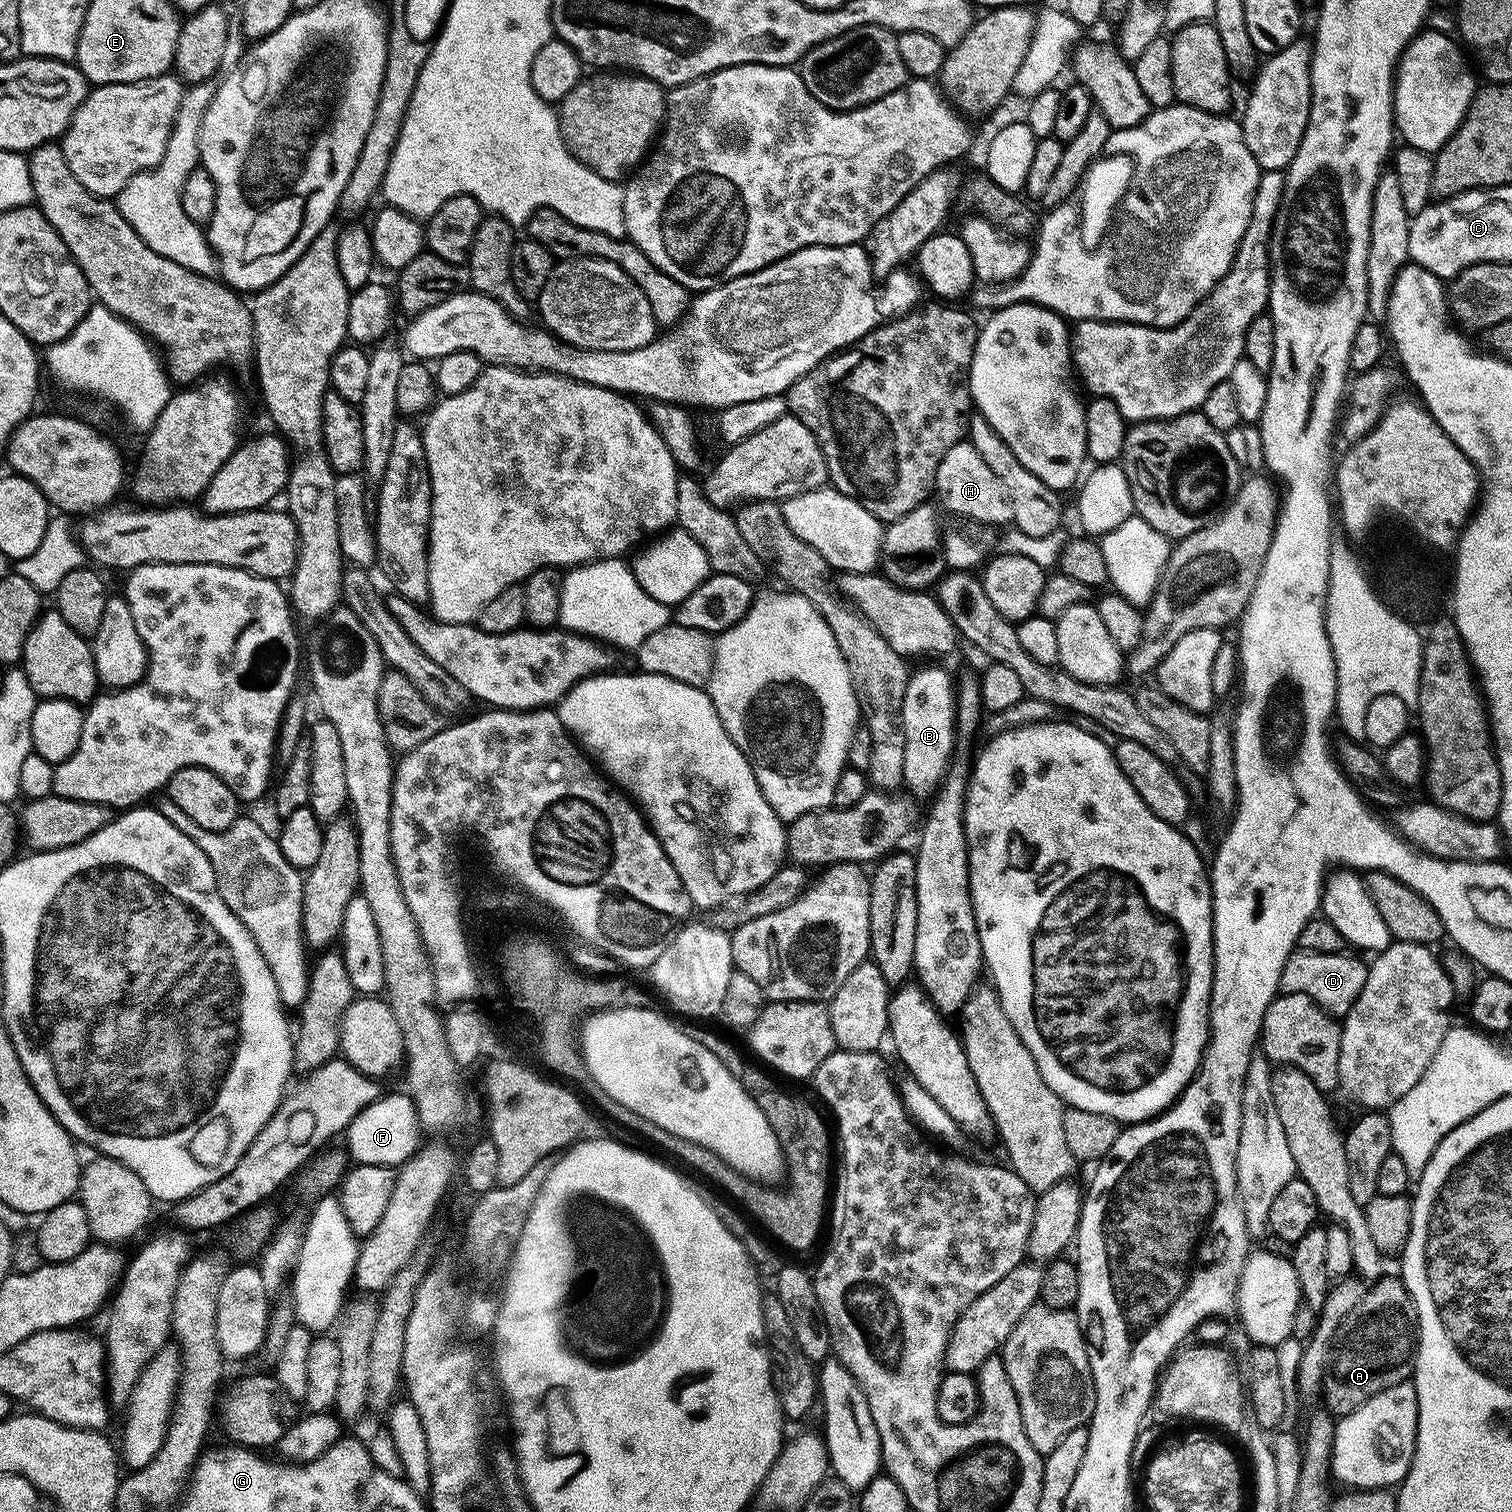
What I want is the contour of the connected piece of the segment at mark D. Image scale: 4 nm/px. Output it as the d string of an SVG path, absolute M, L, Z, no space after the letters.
M1303 950L1297 951L1286 962L1280 979L1280 992L1285 996L1302 994L1309 996L1320 1008L1323 1008L1333 1018L1343 1018L1354 1010L1362 990L1366 990L1366 978L1369 965L1363 964L1360 959L1352 954L1339 956L1327 956L1326 954L1314 954Z

